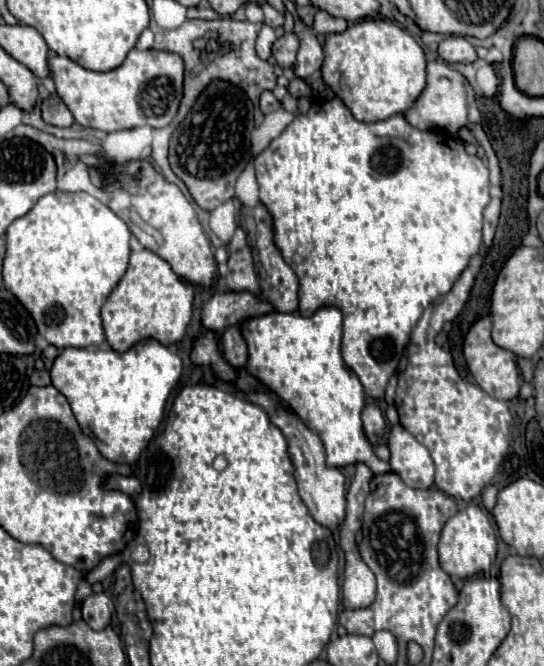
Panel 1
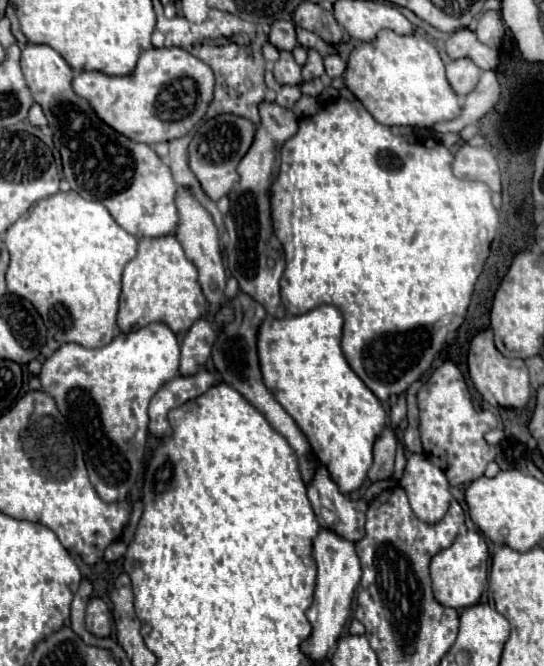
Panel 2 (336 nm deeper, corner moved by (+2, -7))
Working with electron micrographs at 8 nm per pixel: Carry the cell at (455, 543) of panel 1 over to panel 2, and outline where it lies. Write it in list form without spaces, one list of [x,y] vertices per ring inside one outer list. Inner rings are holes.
[[[466,531],[458,535],[454,545],[440,551],[430,563],[430,577],[432,577],[432,591],[434,599],[452,609],[466,609],[480,601],[480,595],[486,585],[490,554],[484,537],[478,531]]]

